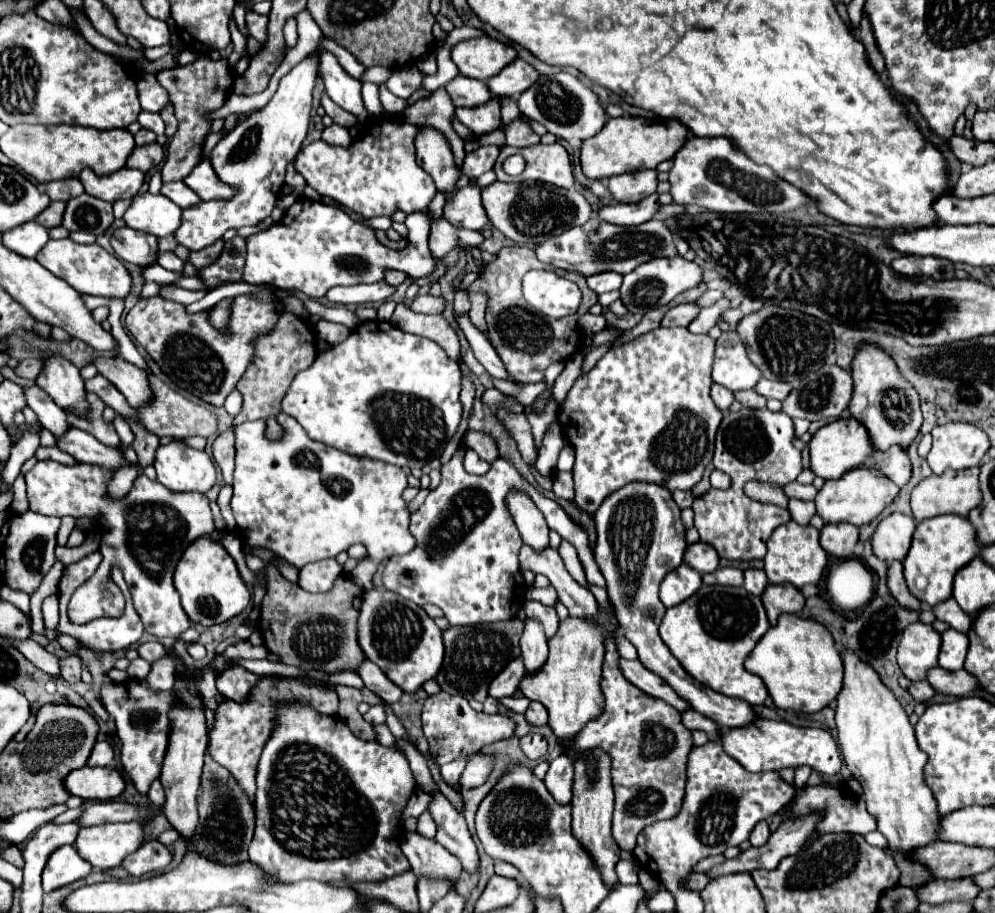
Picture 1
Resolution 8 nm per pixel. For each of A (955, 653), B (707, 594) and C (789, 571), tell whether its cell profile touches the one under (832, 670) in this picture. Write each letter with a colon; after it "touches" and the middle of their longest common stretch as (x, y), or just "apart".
A: apart
B: touches (752, 672)
C: apart

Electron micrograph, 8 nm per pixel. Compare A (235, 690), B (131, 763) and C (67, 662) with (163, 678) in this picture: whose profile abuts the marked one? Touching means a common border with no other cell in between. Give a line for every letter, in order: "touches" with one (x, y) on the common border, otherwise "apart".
A: apart
B: touches (159, 692)
C: apart

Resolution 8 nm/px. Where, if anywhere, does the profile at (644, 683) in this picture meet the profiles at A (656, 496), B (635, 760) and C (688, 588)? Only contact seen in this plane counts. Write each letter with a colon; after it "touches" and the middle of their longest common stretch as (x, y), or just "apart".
A: touches (666, 682)
B: touches (644, 691)
C: apart

